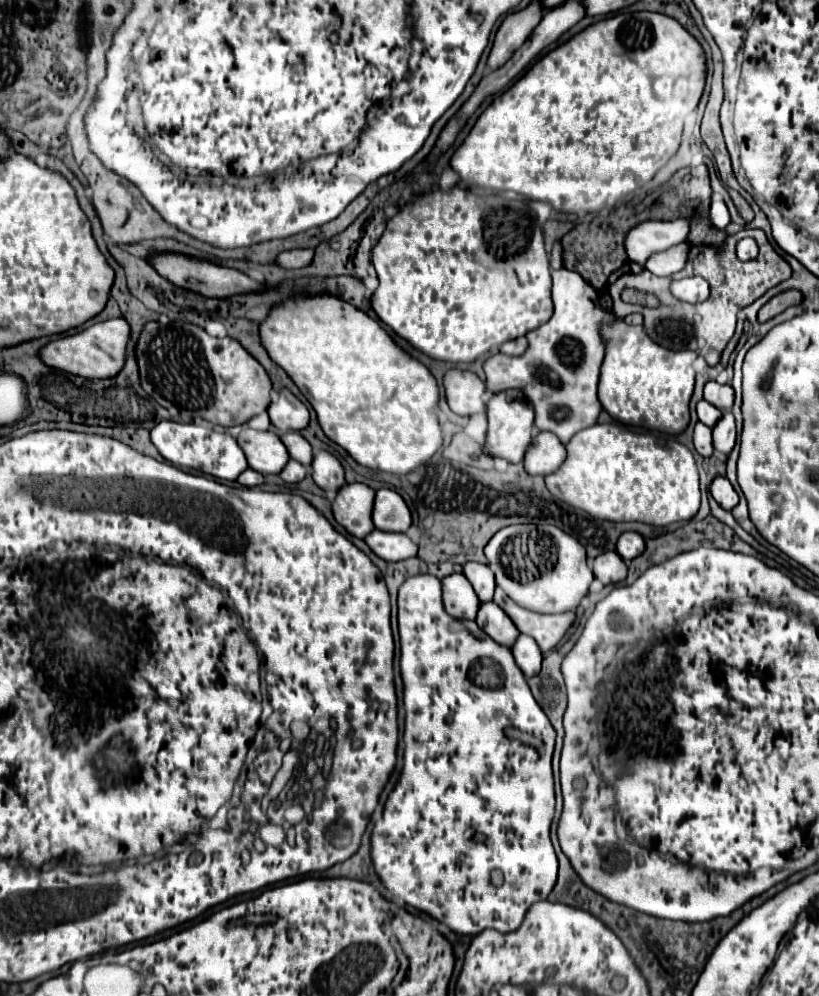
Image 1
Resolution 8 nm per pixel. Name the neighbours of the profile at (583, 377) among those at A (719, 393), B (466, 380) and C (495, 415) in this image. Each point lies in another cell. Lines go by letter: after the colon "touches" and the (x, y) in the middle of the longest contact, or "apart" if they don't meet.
A: apart
B: touches (484, 385)
C: touches (524, 398)

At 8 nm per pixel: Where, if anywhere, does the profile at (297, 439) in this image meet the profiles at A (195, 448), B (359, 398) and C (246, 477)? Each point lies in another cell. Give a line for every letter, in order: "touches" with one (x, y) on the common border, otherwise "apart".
A: apart
B: apart
C: apart

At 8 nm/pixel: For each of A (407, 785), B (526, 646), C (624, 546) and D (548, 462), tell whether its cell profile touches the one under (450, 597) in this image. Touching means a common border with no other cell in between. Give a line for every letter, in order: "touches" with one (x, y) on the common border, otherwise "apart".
A: touches (443, 604)
B: apart
C: apart
D: apart

